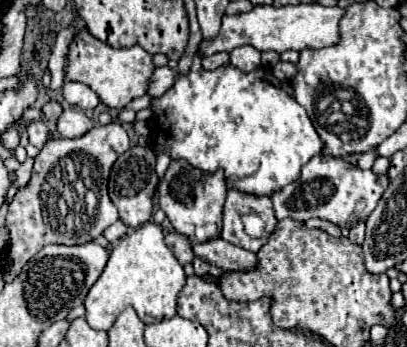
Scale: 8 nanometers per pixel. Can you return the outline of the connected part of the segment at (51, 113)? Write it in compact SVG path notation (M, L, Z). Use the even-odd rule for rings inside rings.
M47 102L47 104L43 106L43 116L45 116L45 122L47 122L49 126L55 126L57 118L61 116L61 112L63 112L63 108L61 108L59 102Z

